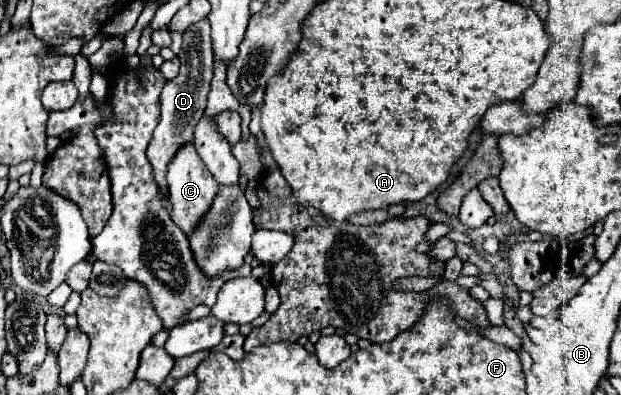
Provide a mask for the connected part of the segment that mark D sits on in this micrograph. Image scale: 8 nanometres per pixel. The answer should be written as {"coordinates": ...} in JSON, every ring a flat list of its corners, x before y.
{"coordinates":[[202,19,198,23,192,23,182,39,182,49,178,53,180,59,180,73,176,79,168,81,162,95,160,95,160,103,162,103,162,117,158,127,154,129,154,137,148,145,148,159,154,167,154,177,160,185,160,189,166,187,166,163,170,161,170,157,188,141,194,139,192,131,194,125,198,123,198,119,202,117,204,109,206,109,206,95,210,91,210,79,214,73,214,53,212,53,212,41,210,41,210,21]]}

